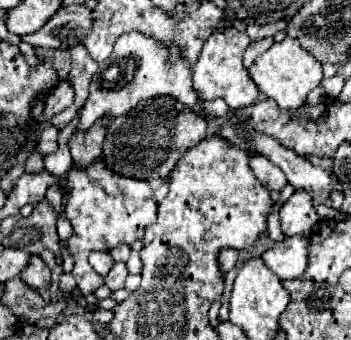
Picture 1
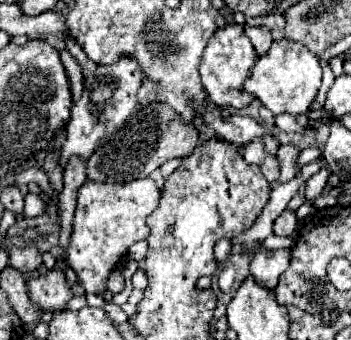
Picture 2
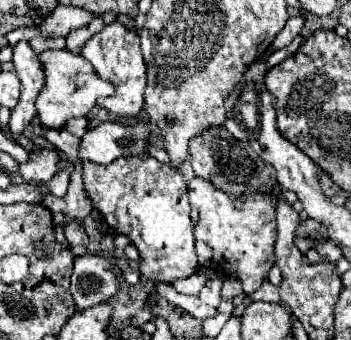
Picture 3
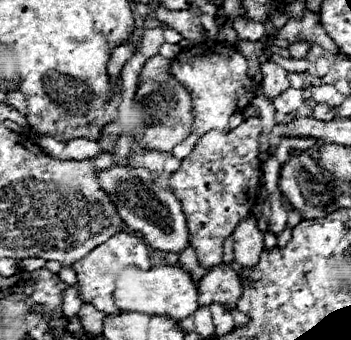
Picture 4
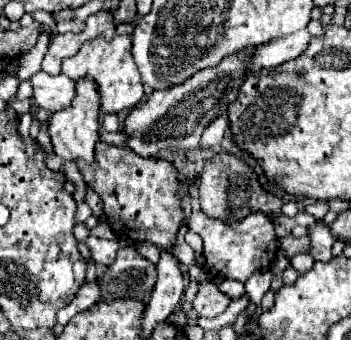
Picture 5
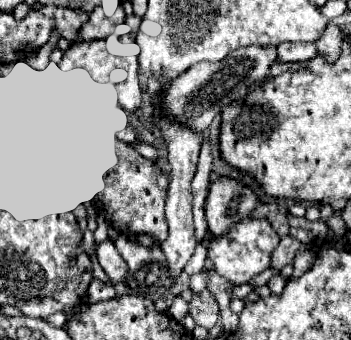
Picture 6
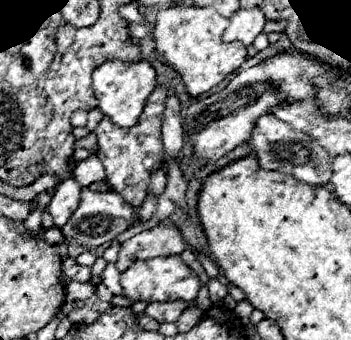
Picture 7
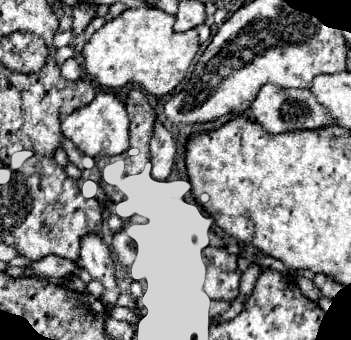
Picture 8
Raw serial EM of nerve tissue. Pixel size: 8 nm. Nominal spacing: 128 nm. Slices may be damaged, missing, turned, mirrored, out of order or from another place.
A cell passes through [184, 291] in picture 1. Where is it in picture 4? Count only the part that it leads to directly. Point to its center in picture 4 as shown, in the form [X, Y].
[218, 185]

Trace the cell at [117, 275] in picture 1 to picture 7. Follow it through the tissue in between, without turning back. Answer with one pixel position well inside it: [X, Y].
[76, 291]

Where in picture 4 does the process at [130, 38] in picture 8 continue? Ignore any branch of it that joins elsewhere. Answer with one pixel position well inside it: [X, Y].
[97, 272]

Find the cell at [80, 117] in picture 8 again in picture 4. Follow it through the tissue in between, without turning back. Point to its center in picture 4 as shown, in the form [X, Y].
[169, 289]

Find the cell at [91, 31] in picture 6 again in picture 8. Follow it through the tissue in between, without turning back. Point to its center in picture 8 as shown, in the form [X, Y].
[191, 15]

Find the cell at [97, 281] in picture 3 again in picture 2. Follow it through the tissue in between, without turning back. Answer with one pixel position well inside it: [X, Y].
[265, 266]

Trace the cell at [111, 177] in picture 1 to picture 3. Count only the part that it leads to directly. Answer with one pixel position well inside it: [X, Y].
[242, 234]

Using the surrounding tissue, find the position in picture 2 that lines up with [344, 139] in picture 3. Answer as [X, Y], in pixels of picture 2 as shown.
[6, 139]

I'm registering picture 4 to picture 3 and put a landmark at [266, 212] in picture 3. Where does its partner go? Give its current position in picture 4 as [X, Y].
[176, 70]

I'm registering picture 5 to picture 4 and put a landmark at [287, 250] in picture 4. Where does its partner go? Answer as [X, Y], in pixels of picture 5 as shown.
[56, 238]

